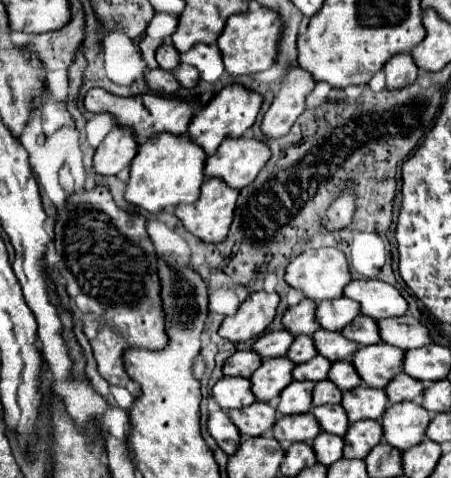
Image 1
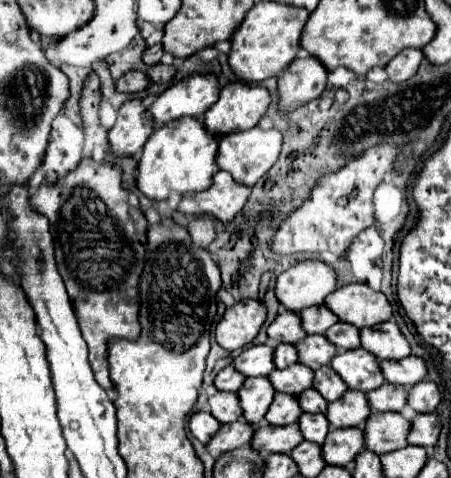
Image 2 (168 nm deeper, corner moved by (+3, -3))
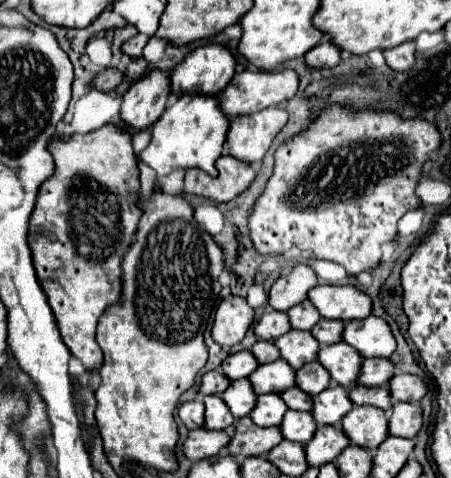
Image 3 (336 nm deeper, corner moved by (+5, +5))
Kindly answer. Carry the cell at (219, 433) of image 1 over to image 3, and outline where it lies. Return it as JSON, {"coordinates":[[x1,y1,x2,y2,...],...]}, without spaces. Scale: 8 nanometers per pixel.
{"coordinates":[[191,400,191,402,181,404,179,418,183,420,183,424,189,430,193,430,193,428,201,428,203,426,203,412,205,412,203,402,201,400]]}

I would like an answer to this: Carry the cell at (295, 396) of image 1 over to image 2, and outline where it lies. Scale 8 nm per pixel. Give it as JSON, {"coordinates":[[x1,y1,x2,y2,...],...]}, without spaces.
{"coordinates":[[281,392,281,394,275,394,275,400,269,406,265,418,269,424,277,426,277,424,293,424,299,420,301,414,303,410,299,406,299,398]]}

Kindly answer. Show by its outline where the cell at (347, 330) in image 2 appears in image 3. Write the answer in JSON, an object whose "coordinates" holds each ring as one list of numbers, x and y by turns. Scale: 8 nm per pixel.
{"coordinates":[[319,320,315,324,315,328,311,328,313,338,325,346,325,344,337,344,341,340,341,332,343,332,343,322,341,320]]}

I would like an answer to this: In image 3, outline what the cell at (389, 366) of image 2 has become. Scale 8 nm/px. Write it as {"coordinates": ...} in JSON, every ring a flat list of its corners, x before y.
{"coordinates":[[363,360,357,384,359,386,385,386,387,380,393,376,393,364,389,360]]}

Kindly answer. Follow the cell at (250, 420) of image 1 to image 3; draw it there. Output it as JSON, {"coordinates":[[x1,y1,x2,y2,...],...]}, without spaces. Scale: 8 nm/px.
{"coordinates":[[197,428,197,430,191,430,187,440,183,442,183,454,191,462,211,458,211,456,217,456,227,446,227,440,229,440,229,434,225,430,205,432,203,428]]}

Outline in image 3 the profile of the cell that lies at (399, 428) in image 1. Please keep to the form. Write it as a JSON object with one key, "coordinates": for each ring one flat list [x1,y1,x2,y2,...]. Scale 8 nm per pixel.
{"coordinates":[[367,406,353,408,341,420,341,428,355,446,361,446,369,452,375,452,377,446,389,436,385,414,379,412,377,408]]}

